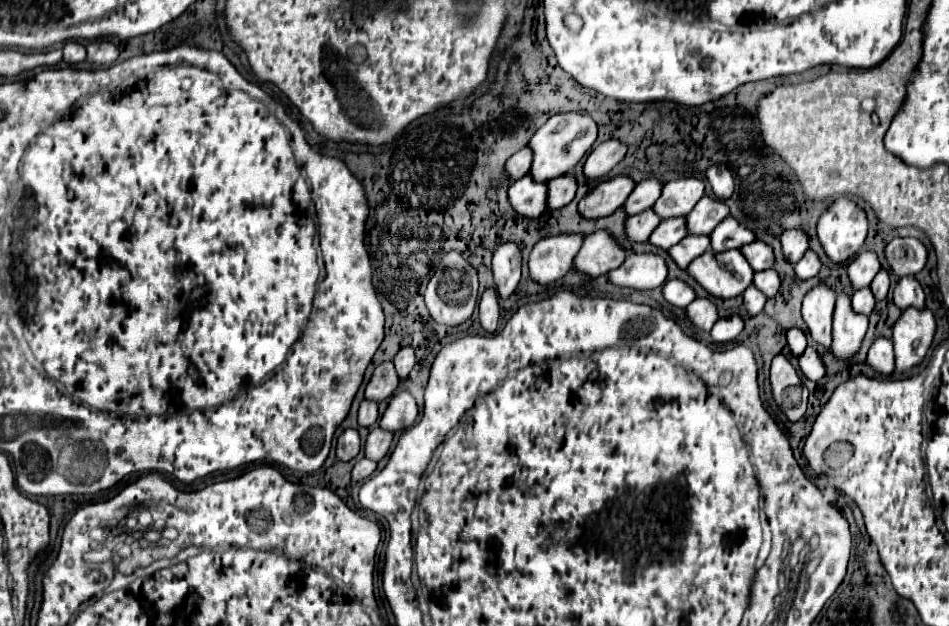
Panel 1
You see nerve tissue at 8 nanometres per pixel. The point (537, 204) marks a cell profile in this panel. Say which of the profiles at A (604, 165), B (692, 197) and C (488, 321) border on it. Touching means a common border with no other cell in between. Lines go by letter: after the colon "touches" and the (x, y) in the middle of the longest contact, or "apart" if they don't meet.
A: apart
B: apart
C: apart

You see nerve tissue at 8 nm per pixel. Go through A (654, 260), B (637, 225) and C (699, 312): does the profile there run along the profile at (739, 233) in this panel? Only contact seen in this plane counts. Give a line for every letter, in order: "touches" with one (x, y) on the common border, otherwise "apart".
A: apart
B: apart
C: apart

